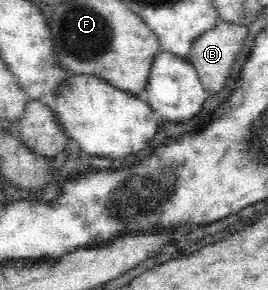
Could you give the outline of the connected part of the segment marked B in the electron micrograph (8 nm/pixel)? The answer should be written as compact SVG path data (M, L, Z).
M219 17L214 27L203 31L189 45L187 60L195 67L199 80L208 94L211 92L219 93L224 89L232 66L236 62L236 57L240 49L242 49L247 32L246 27L245 25L228 22L228 20Z

